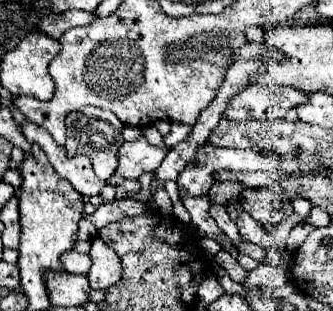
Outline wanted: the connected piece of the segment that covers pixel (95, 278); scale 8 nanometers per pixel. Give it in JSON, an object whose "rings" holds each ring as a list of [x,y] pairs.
{"rings":[[[100,237],[92,239],[92,249],[88,255],[92,259],[92,269],[88,273],[88,283],[92,289],[108,289],[120,281],[120,259]]]}

